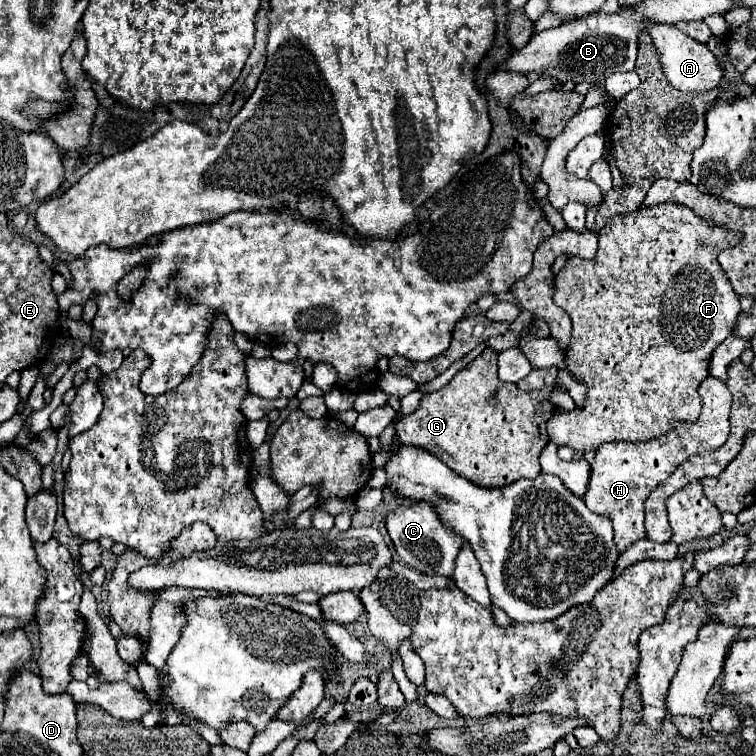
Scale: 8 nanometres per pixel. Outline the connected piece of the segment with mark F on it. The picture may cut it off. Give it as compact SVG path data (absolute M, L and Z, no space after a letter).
M659 204L659 206L647 208L647 210L635 210L631 214L611 218L611 222L607 222L603 226L603 230L599 232L599 250L597 250L593 260L583 260L583 258L577 258L577 256L567 260L567 266L553 278L553 290L555 290L553 300L555 300L555 304L559 304L569 314L569 318L573 322L571 342L569 342L569 346L565 350L567 366L579 378L579 382L589 386L589 392L587 392L585 406L577 406L571 412L557 412L547 422L547 432L549 432L551 442L555 442L557 446L569 446L577 454L583 454L583 452L599 448L603 442L613 442L613 440L629 440L629 442L651 440L651 438L671 430L673 420L695 422L695 418L699 418L701 398L697 394L697 386L699 386L699 382L703 378L709 376L709 360L711 360L713 350L733 332L737 316L741 314L739 298L731 290L729 278L723 272L723 268L719 266L719 262L717 262L719 252L729 248L729 246L733 246L733 242L737 242L739 238L741 238L741 234L735 234L731 230L723 230L719 226L711 226L711 224L703 222L687 206Z

